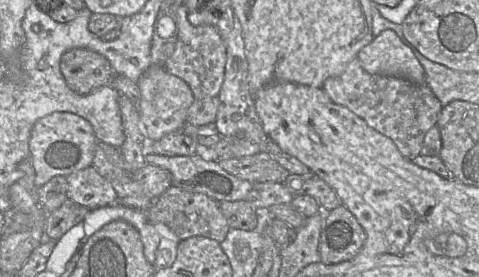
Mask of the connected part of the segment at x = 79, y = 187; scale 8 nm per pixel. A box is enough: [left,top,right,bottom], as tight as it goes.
[67,165,117,210]

